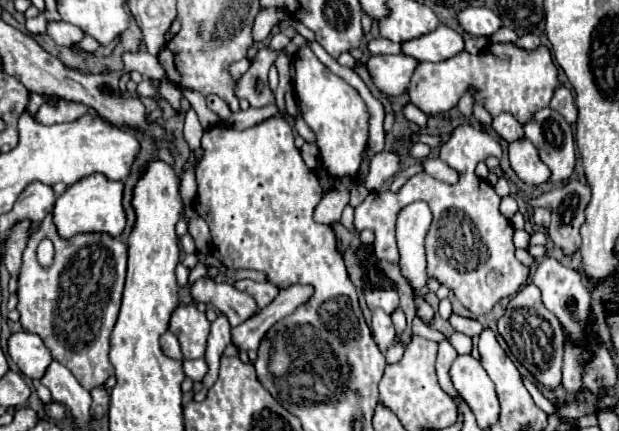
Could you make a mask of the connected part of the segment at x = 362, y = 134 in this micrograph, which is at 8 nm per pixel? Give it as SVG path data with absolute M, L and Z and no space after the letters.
M302 48L294 54L294 92L306 124L316 134L322 168L334 180L344 176L354 178L368 148L370 122L370 112L360 94L340 76L332 74L310 48Z

